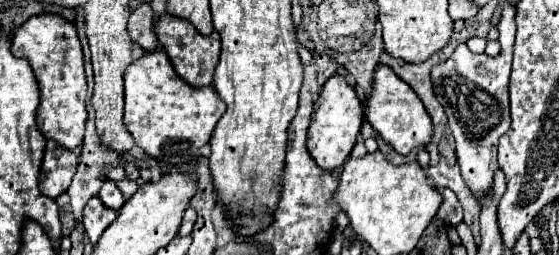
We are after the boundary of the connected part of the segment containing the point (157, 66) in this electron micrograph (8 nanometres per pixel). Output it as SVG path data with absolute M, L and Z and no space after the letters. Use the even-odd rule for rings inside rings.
M150 52L130 64L124 72L124 126L132 134L134 142L152 158L158 158L164 164L180 166L190 164L198 158L200 150L210 142L212 132L218 120L224 116L226 104L218 98L218 92L212 86L194 88L186 84L174 70L166 52Z

